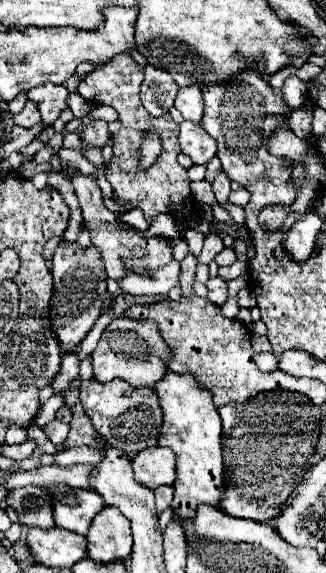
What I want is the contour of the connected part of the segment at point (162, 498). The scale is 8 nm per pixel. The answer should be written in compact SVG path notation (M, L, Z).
M159 486L159 488L155 488L155 498L157 498L157 512L163 512L165 508L171 506L173 486Z

